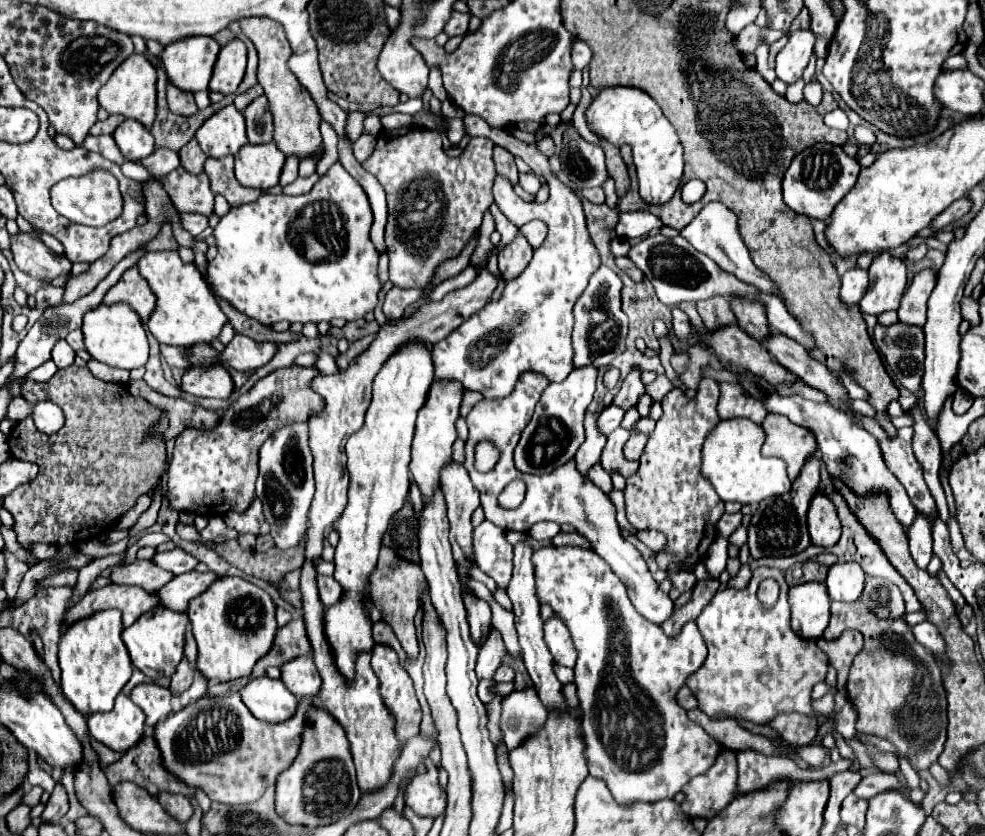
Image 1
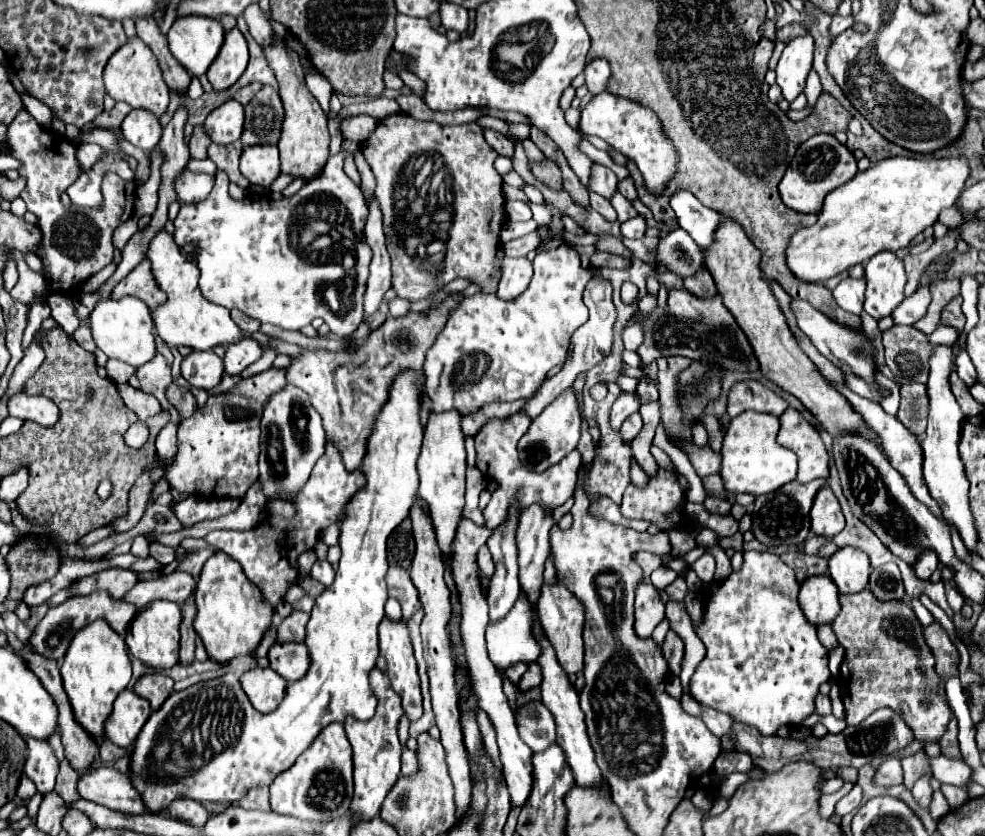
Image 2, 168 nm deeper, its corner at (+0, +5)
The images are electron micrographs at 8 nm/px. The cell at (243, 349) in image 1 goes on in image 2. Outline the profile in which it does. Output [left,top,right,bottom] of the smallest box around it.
[225,339,261,375]

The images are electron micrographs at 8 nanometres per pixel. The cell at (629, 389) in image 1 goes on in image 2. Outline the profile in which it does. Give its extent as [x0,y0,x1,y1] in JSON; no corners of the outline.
[611,393,639,431]

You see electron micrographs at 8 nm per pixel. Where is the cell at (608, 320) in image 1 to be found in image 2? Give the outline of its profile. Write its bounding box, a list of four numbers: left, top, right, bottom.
[521,279,615,419]

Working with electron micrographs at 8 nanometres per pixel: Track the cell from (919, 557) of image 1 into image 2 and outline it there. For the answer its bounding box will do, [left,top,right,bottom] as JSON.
[915,551,939,581]

